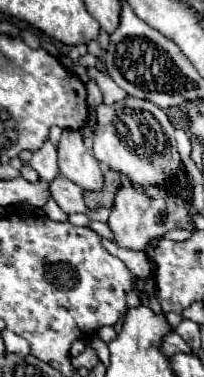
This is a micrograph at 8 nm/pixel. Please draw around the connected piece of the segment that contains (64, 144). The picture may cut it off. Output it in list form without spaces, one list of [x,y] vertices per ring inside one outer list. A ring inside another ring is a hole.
[[[64,131],[58,145],[60,173],[86,191],[102,189],[100,161],[86,149],[80,131]]]

